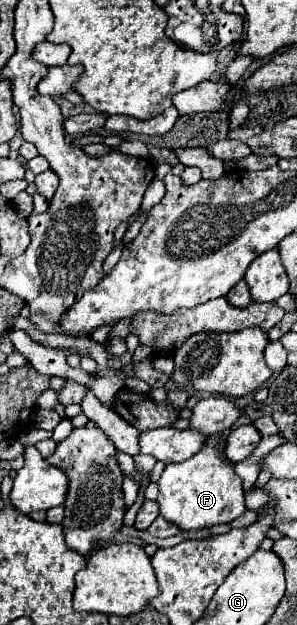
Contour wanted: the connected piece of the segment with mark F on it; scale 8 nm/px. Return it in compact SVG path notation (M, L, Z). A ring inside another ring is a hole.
M210 434L202 450L196 452L192 458L178 464L166 464L158 480L158 506L164 518L178 524L182 530L196 530L222 522L232 522L246 510L242 478L238 478L234 462L222 454L224 448L226 446L218 442L218 434Z

